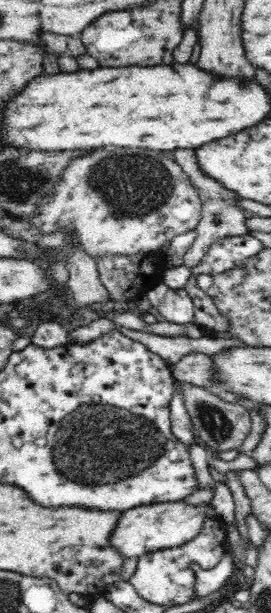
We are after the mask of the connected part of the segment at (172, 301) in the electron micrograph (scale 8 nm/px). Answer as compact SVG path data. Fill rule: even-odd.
M170 288L156 308L156 311L167 322L176 324L194 322L193 301L184 288Z

